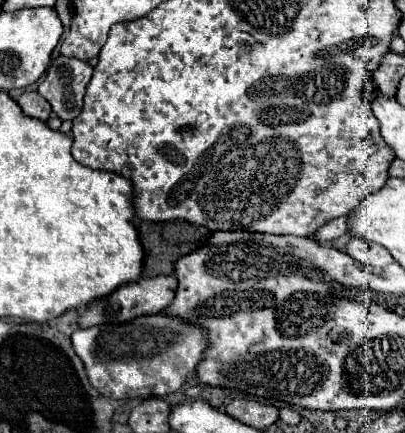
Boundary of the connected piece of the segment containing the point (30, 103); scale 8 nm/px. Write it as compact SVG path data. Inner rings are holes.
M29 91L29 93L23 93L17 103L21 105L23 113L29 115L29 117L37 117L41 121L47 121L51 117L51 105L47 103L47 99L43 99L39 93L35 91Z

